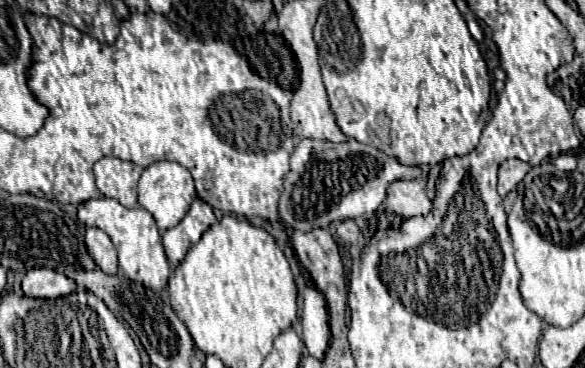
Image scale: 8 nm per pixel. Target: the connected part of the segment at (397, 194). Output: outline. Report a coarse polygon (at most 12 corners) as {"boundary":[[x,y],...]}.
{"boundary":[[423,179],[393,181],[389,211],[409,219],[433,207]]}

